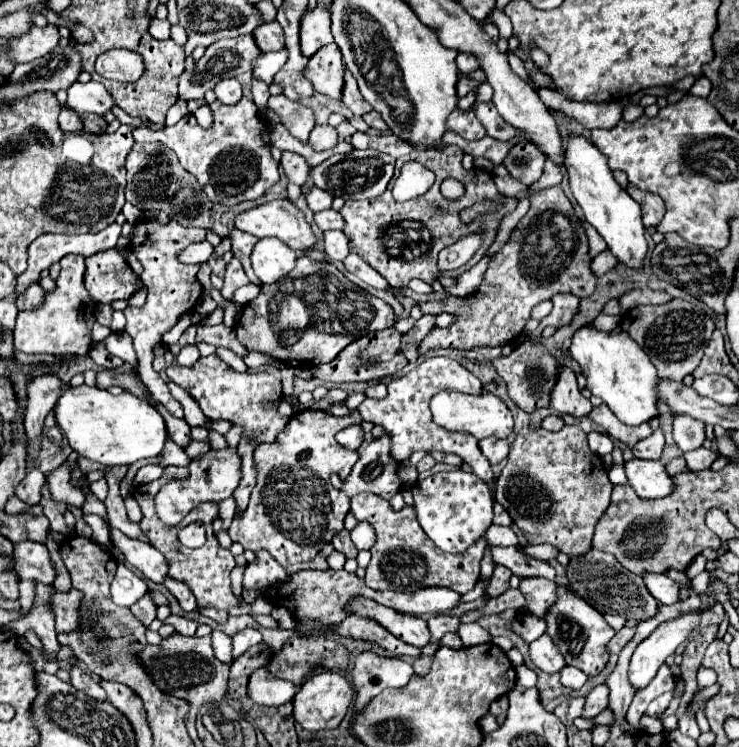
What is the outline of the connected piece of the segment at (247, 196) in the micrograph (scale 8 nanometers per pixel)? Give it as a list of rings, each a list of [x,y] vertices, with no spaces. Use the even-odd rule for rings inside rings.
[[[247,97],[233,107],[219,101],[213,101],[209,107],[213,113],[213,125],[209,129],[195,127],[195,115],[187,115],[177,125],[161,131],[135,129],[133,137],[135,141],[161,141],[165,147],[173,149],[183,169],[197,177],[205,195],[215,203],[233,207],[243,201],[259,199],[279,181],[279,165],[271,157],[271,139],[265,119]]]

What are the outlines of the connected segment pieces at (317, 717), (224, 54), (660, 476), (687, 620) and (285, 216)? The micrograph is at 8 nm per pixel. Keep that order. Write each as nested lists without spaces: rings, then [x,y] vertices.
[[[335,671],[315,673],[303,683],[303,687],[299,689],[299,693],[293,699],[295,721],[301,723],[303,729],[307,729],[307,731],[337,729],[341,725],[341,721],[347,717],[351,701],[353,701],[353,687],[343,675],[339,675]]]
[[[241,35],[241,37],[235,37],[235,39],[223,39],[223,41],[215,41],[211,47],[207,47],[205,55],[195,61],[195,69],[193,73],[183,73],[181,79],[179,79],[179,97],[189,101],[189,99],[203,99],[203,93],[207,89],[213,89],[215,83],[227,79],[227,77],[237,77],[241,73],[247,73],[251,71],[251,61],[259,55],[259,47],[255,45],[253,37],[251,35]]]
[[[627,461],[625,473],[629,477],[629,485],[641,499],[659,499],[671,495],[675,483],[667,473],[665,463],[661,461]]]
[[[699,611],[683,613],[677,619],[659,625],[643,643],[637,645],[629,665],[629,683],[631,687],[635,687],[635,691],[651,683],[659,667],[667,661],[669,655],[677,651],[677,647],[689,637],[697,623]]]
[[[289,199],[269,201],[237,215],[235,227],[259,239],[277,237],[295,251],[309,251],[317,243],[311,225],[305,221],[305,215]]]

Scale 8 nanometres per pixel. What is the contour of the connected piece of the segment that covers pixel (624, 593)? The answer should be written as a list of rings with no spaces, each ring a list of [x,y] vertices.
[[[591,549],[587,555],[571,557],[567,565],[567,579],[575,595],[595,607],[601,615],[623,615],[627,619],[651,619],[655,617],[659,603],[655,603],[653,595],[647,591],[643,579],[623,569],[609,553],[601,553]]]

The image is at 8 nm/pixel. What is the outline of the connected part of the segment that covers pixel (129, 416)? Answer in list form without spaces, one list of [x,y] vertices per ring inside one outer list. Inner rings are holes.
[[[71,387],[61,395],[55,417],[73,451],[107,467],[133,465],[139,459],[155,457],[167,441],[167,427],[161,413],[131,393],[111,395],[97,387]]]

